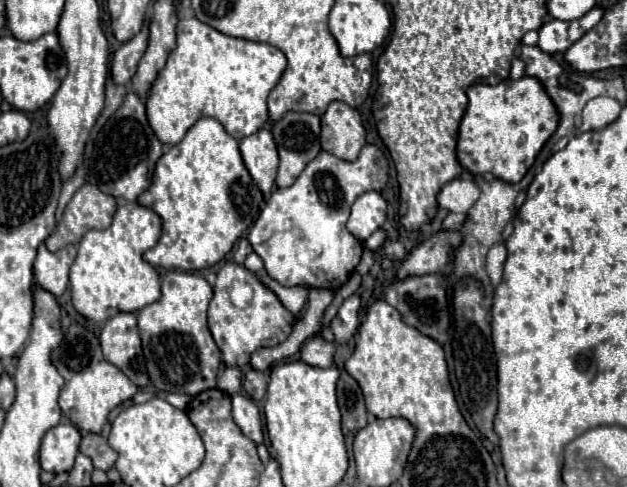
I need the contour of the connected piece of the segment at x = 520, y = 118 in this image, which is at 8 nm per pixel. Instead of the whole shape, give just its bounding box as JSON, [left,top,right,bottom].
[456,77,560,183]

